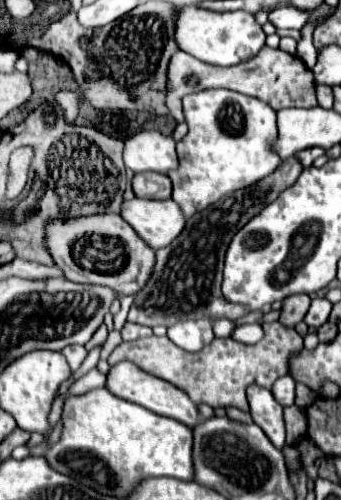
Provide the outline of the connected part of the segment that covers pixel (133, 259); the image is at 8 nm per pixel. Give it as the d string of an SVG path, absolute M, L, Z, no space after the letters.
M118 214L50 218L46 224L44 246L68 280L110 286L120 296L138 294L138 290L148 282L156 260L154 250L150 250Z

